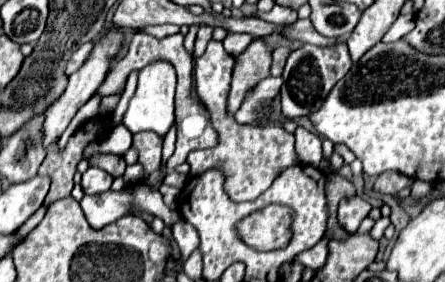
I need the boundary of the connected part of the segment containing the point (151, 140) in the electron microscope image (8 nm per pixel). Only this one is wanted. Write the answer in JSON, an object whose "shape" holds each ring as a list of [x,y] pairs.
{"shape":[[[156,132],[134,134],[134,148],[138,150],[138,164],[148,172],[156,172],[162,166],[162,142],[164,138]]]}

